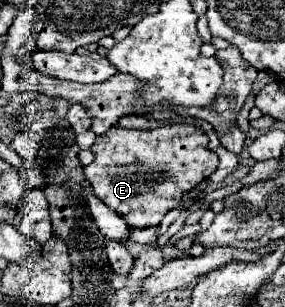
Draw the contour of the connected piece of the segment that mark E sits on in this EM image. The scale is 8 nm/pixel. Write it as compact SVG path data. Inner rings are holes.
M173 123L151 131L137 131L137 129L123 129L123 127L111 127L107 133L99 135L93 143L91 151L95 153L95 161L85 167L85 177L89 185L93 187L93 193L115 213L119 213L129 227L157 227L163 219L163 215L177 207L183 193L191 191L195 185L205 181L211 173L215 173L219 165L219 157L215 151L209 149L209 137L205 131Z

